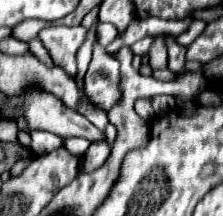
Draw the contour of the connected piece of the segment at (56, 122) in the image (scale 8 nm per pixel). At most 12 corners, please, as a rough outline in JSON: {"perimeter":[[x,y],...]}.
{"perimeter":[[18,95],[30,129],[104,137],[56,95]]}

